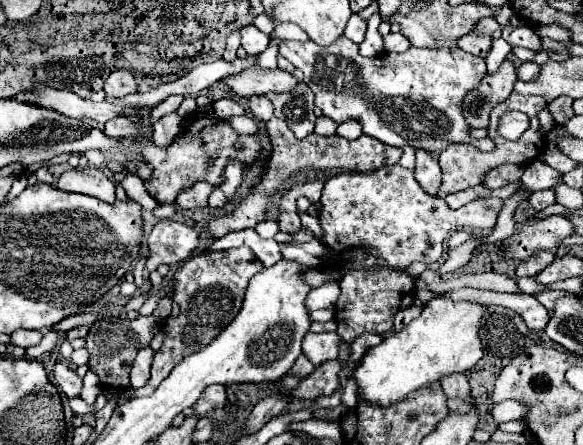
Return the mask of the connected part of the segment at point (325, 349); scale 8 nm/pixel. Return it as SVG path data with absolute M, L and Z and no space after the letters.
M308 333L302 341L302 351L318 367L328 359L338 359L340 355L340 335L332 333Z

